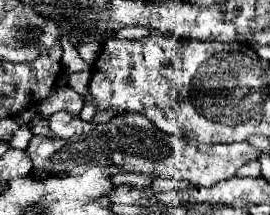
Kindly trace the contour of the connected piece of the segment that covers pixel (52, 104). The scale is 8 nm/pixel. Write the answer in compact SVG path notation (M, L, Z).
M57 86L53 92L39 102L39 114L49 116L49 110L67 110L73 116L79 116L83 108L83 98L69 86Z

